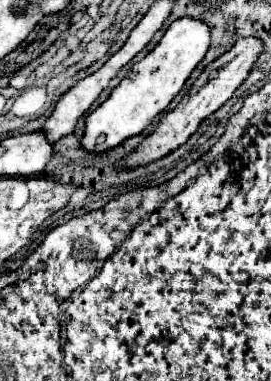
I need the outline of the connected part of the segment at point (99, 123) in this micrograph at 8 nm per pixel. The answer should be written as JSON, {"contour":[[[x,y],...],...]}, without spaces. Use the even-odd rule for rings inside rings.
{"contour":[[[182,17],[176,19],[160,39],[160,43],[140,61],[134,63],[120,85],[110,93],[110,97],[86,117],[84,149],[100,153],[120,145],[124,139],[142,133],[150,121],[162,113],[168,103],[180,93],[182,85],[204,59],[210,49],[210,27],[202,19]]]}

